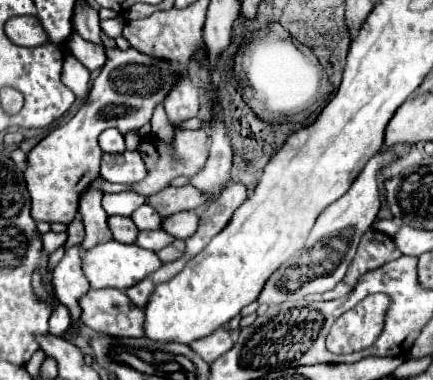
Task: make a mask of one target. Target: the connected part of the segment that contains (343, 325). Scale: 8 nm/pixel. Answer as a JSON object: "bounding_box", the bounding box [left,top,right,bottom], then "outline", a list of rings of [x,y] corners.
{"bounding_box":[327,294,389,354],"outline":[[[373,294],[343,314],[327,336],[329,352],[349,354],[371,346],[383,330],[383,314],[387,306],[389,298],[385,294]]]}

